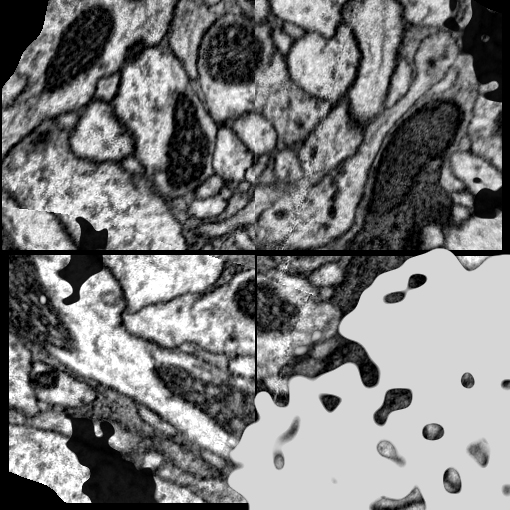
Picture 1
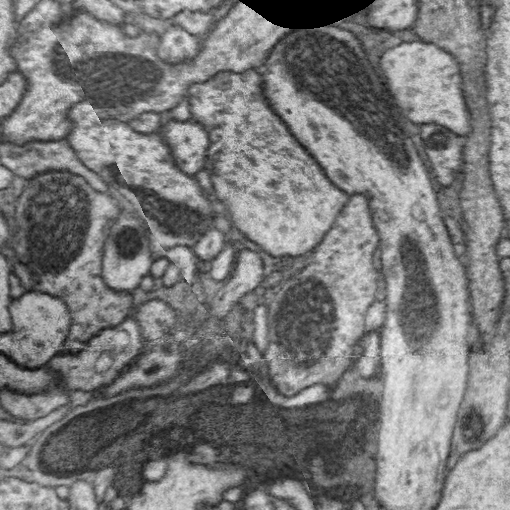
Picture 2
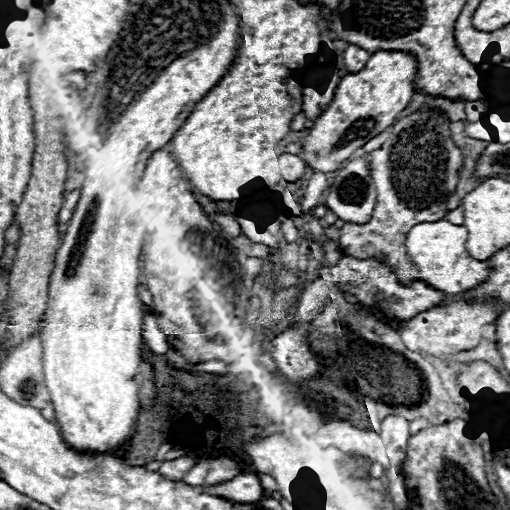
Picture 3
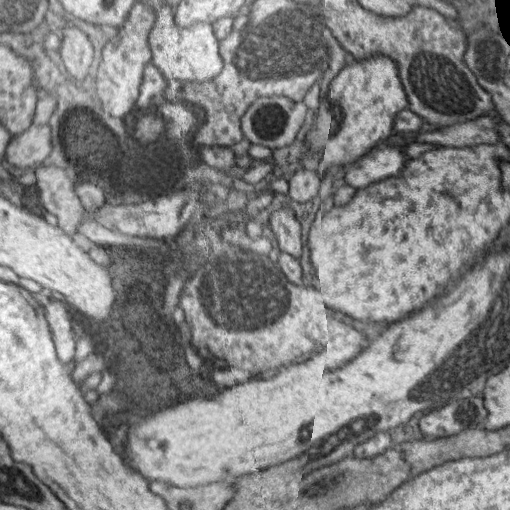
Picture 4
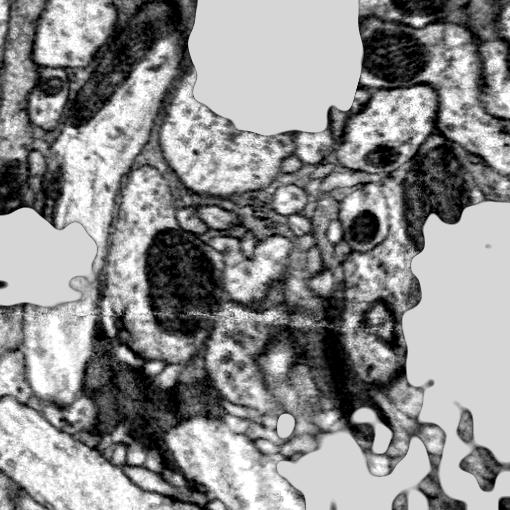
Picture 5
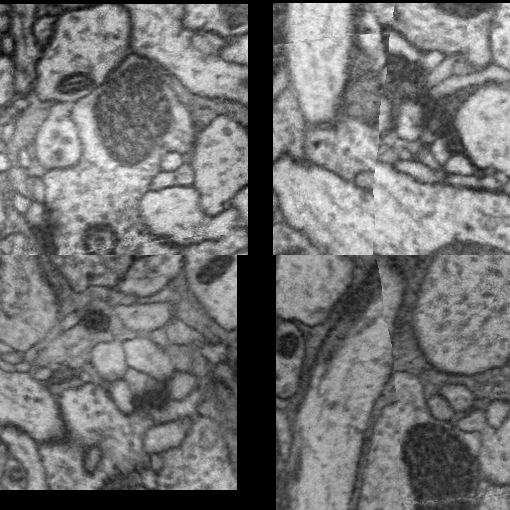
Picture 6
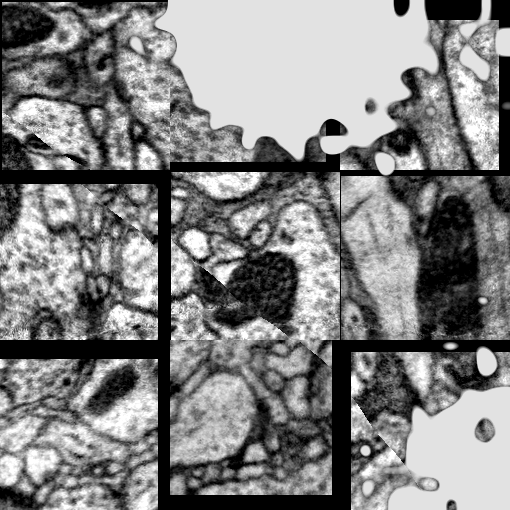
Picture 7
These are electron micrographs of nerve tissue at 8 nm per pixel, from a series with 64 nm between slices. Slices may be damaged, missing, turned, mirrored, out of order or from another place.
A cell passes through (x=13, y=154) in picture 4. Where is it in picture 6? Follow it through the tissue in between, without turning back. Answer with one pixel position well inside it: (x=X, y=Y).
(x=107, y=359)

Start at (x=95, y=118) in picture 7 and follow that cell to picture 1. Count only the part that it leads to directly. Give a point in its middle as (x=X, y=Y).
(x=106, y=88)

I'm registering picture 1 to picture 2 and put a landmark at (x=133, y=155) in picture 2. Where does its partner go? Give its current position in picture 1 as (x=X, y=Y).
(x=144, y=86)

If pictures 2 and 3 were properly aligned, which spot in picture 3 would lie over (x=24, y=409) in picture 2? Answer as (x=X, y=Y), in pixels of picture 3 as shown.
(x=455, y=338)

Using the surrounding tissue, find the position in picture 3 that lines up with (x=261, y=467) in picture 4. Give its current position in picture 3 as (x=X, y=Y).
(x=47, y=320)

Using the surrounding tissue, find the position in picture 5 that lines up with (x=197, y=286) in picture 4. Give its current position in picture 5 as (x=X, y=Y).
(x=192, y=334)

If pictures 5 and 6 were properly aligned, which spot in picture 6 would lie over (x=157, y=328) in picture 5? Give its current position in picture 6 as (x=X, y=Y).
(x=438, y=11)

